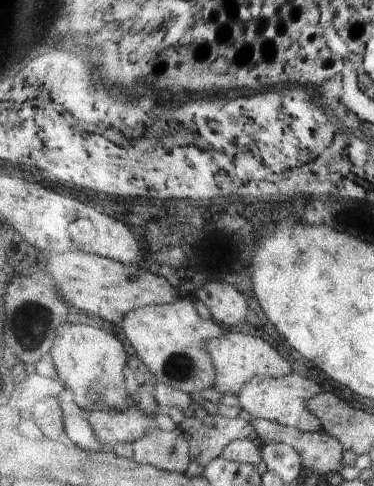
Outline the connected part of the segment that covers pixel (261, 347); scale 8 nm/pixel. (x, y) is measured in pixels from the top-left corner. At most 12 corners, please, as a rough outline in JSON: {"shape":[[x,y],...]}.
{"shape":[[227,329],[208,341],[218,389],[242,393],[256,377],[294,367],[268,343]]}

